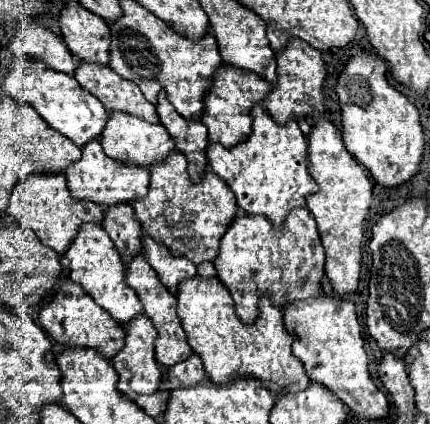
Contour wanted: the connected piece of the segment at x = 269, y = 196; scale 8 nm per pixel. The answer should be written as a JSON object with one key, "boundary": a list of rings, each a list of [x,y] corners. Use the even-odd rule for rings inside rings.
{"boundary":[[[259,105],[251,109],[251,117],[251,135],[231,149],[211,143],[207,147],[207,161],[211,171],[231,187],[243,211],[265,215],[275,227],[281,227],[285,215],[295,207],[305,207],[305,197],[317,191],[317,183],[307,169],[307,141],[295,119],[279,125]]]}

